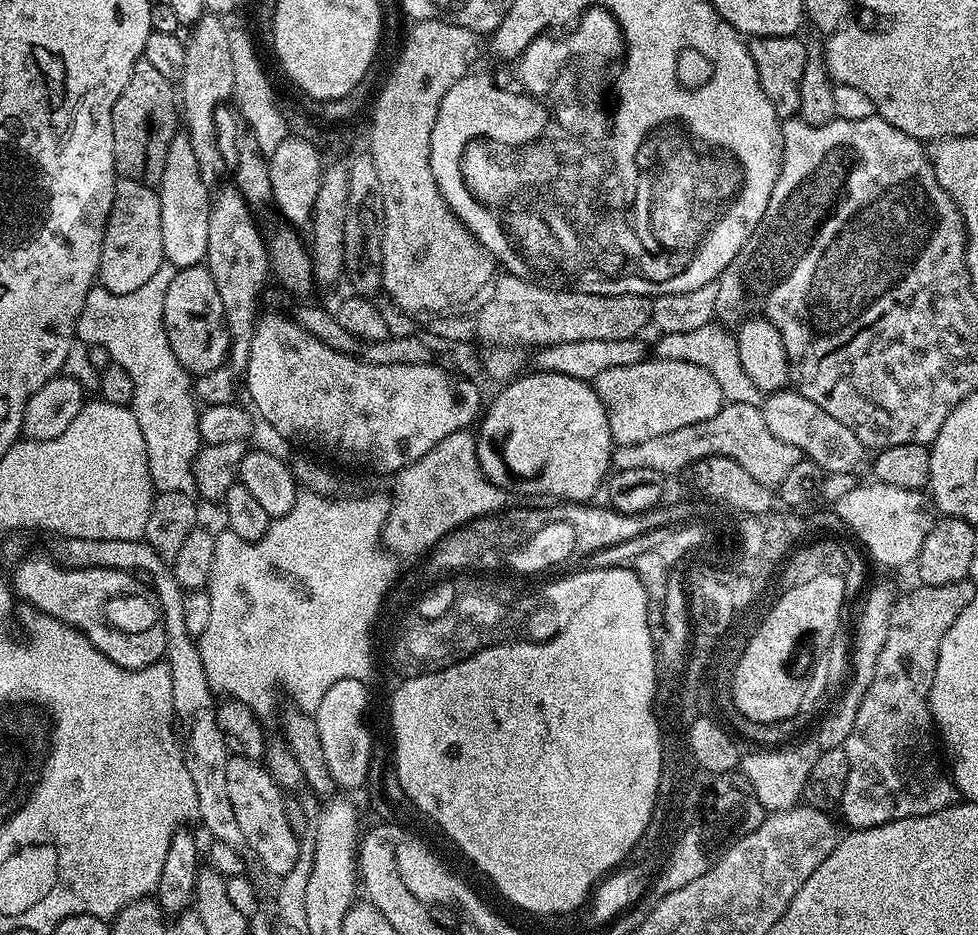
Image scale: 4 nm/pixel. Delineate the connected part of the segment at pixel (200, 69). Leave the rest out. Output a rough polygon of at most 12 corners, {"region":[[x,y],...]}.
{"region":[[206,12],[185,41],[182,120],[199,174],[227,173],[214,110],[234,91],[227,25]]}

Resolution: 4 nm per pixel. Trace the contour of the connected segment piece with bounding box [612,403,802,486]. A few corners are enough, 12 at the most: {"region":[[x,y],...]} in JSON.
{"region":[[757,405],[619,445],[612,468],[670,477],[730,458],[769,486],[802,459]]}

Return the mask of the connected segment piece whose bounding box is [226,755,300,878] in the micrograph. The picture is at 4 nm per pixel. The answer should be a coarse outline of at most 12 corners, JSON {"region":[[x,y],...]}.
{"region":[[229,755],[227,792],[273,878],[298,862],[286,796],[259,759]]}

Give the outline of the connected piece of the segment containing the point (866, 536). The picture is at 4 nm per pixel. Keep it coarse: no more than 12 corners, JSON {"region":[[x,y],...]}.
{"region":[[861,483],[838,498],[843,527],[888,568],[930,534],[923,491]]}

